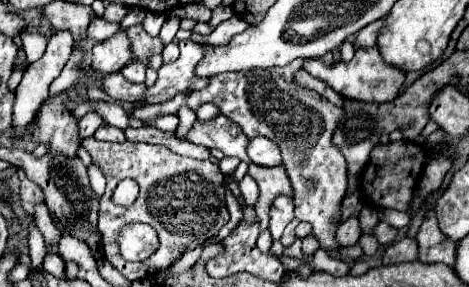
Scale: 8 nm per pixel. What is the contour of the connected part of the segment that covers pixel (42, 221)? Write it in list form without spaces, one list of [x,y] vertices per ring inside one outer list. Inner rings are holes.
[[[44,202],[39,203],[35,207],[34,220],[36,227],[44,236],[48,253],[58,254],[58,241],[61,238],[60,232],[54,226],[49,210]]]

